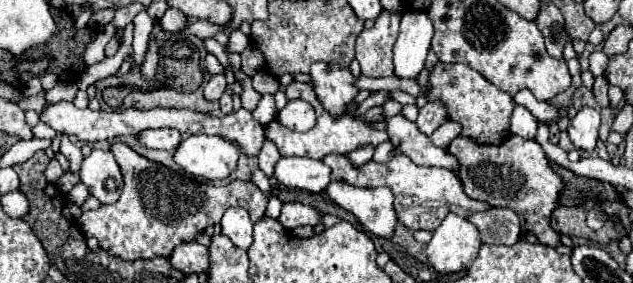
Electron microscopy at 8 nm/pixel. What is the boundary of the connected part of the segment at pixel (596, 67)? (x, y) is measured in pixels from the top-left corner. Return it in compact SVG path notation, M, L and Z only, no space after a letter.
M590 54L590 72L594 76L602 76L606 72L610 58L606 54Z

